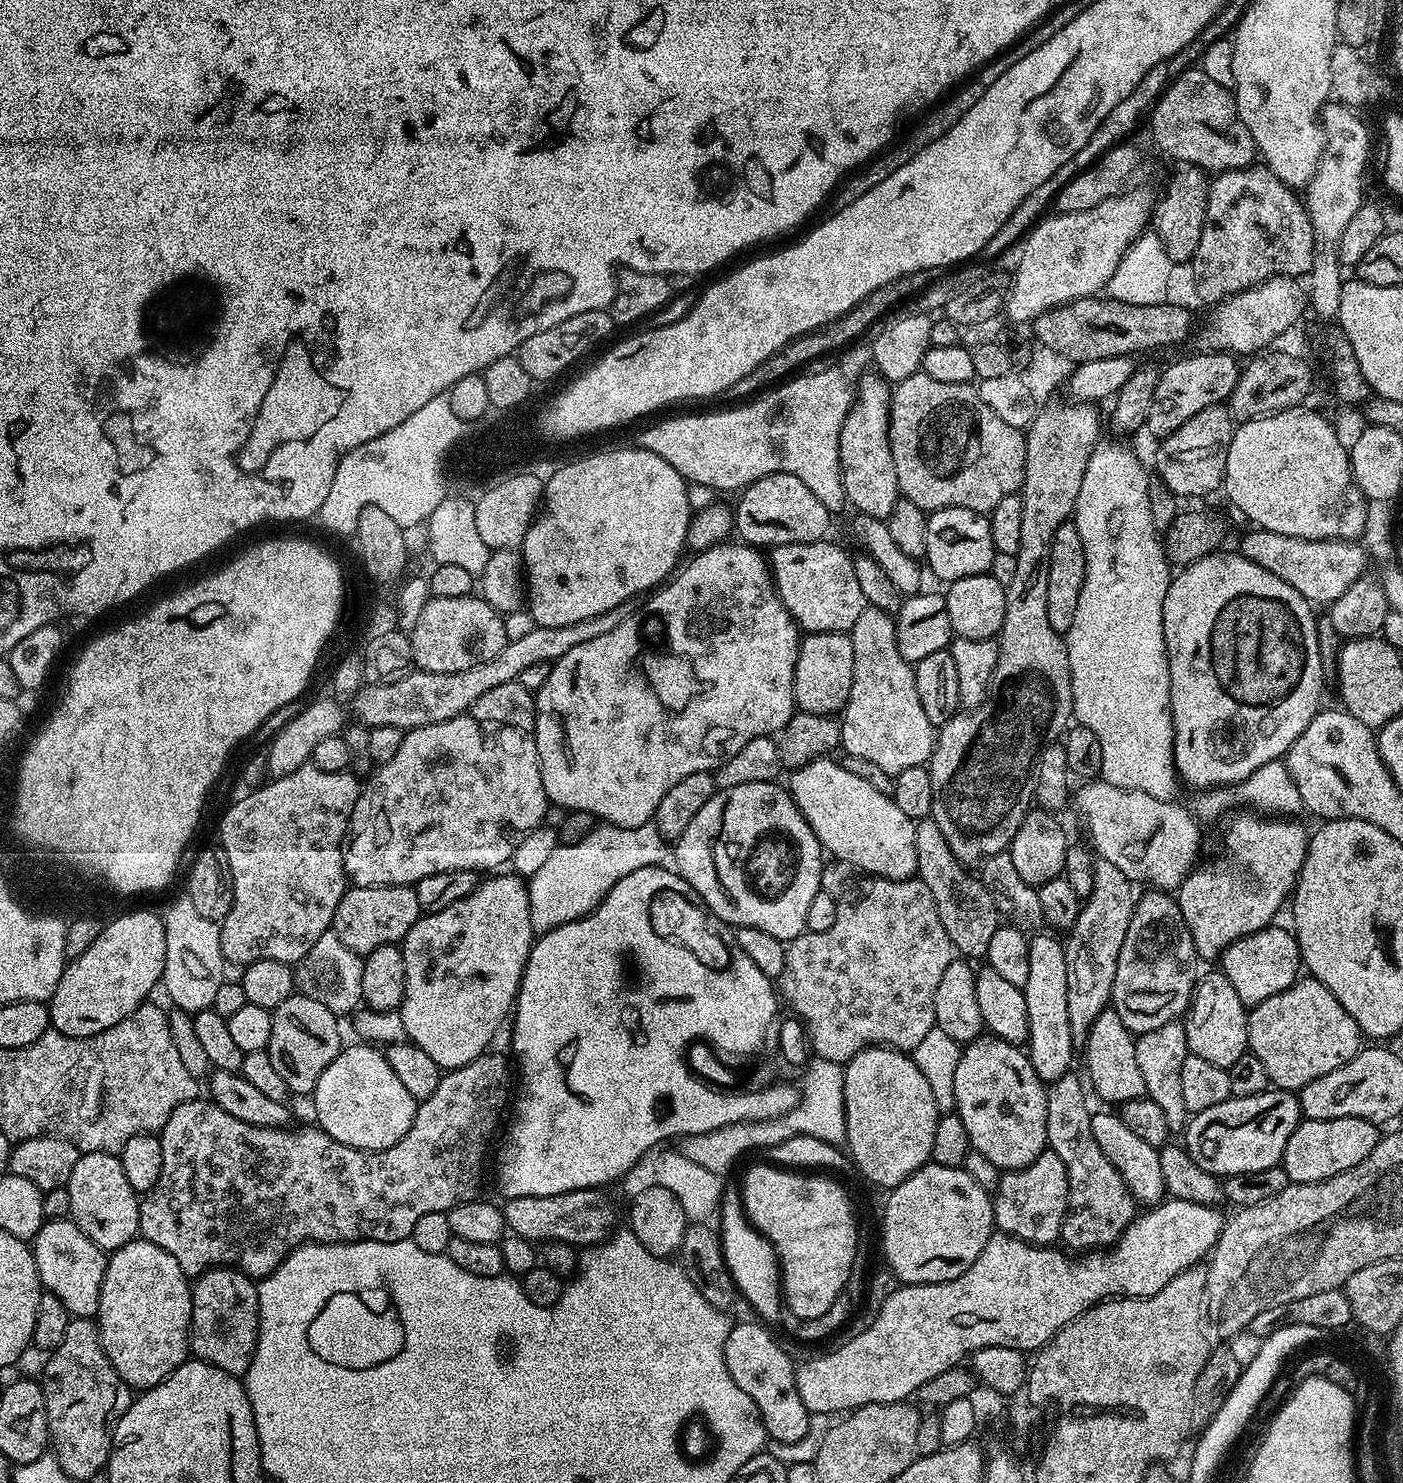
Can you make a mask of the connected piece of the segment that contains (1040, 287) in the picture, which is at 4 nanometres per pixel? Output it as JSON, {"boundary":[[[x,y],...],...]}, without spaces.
{"boundary":[[[1132,195],[1115,196],[1094,206],[1094,210],[1078,214],[1049,215],[1027,233],[1019,249],[1020,265],[1012,280],[1012,290],[1010,286],[1006,296],[1006,312],[1014,323],[1031,325],[1051,308],[1105,291],[1128,246],[1150,224],[1150,200],[1148,204],[1146,197]]]}

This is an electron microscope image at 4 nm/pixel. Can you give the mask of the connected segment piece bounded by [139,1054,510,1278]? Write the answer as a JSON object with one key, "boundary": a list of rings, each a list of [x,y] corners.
{"boundary":[[[485,1054],[474,1058],[474,1062],[470,1062],[461,1068],[453,1068],[445,1071],[438,1082],[438,1090],[434,1090],[434,1094],[430,1094],[428,1100],[421,1100],[417,1103],[416,1113],[414,1114],[414,1122],[410,1126],[410,1130],[406,1130],[406,1134],[398,1142],[394,1142],[394,1146],[383,1148],[377,1152],[366,1152],[363,1148],[351,1148],[342,1142],[338,1142],[334,1138],[330,1138],[330,1134],[326,1134],[323,1128],[319,1126],[311,1126],[312,1128],[296,1129],[295,1126],[286,1128],[263,1128],[262,1126],[250,1126],[246,1122],[238,1122],[238,1118],[233,1118],[232,1115],[226,1114],[226,1110],[222,1110],[217,1104],[212,1103],[208,1098],[197,1098],[186,1102],[182,1106],[178,1106],[178,1110],[174,1110],[174,1114],[170,1114],[170,1118],[166,1122],[166,1126],[161,1128],[158,1135],[160,1137],[160,1145],[162,1146],[162,1174],[158,1174],[158,1182],[151,1188],[150,1191],[140,1201],[140,1230],[139,1235],[143,1239],[154,1242],[154,1246],[162,1246],[162,1250],[166,1250],[166,1254],[170,1254],[178,1261],[178,1266],[182,1266],[182,1270],[189,1276],[195,1278],[202,1273],[207,1272],[210,1268],[236,1268],[239,1272],[243,1272],[245,1276],[253,1278],[263,1278],[270,1275],[278,1265],[280,1265],[287,1256],[289,1256],[295,1248],[299,1248],[301,1244],[315,1242],[317,1244],[353,1244],[355,1240],[377,1240],[378,1242],[398,1242],[399,1240],[407,1240],[412,1235],[414,1230],[414,1222],[418,1222],[418,1218],[422,1218],[422,1214],[434,1214],[435,1212],[449,1212],[456,1204],[462,1202],[470,1202],[477,1199],[481,1195],[480,1179],[484,1176],[484,1155],[488,1152],[488,1143],[492,1140],[492,1135],[496,1132],[496,1127],[500,1124],[500,1115],[505,1115],[506,1109],[510,1104],[510,1092],[508,1096],[508,1064],[500,1056],[492,1056],[493,1054]]]}

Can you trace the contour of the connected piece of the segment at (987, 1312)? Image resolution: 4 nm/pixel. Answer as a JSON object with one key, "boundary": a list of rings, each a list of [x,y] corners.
{"boundary":[[[1171,1198],[1165,1199],[1163,1202],[1149,1207],[1145,1211],[1148,1212],[1145,1216],[1144,1213],[1137,1215],[1130,1227],[1116,1239],[1115,1244],[1111,1245],[1110,1250],[1089,1251],[1087,1254],[1081,1255],[1084,1256],[1081,1260],[1071,1260],[1067,1256],[1067,1254],[1069,1255],[1067,1251],[1064,1251],[1065,1253],[1059,1252],[1059,1247],[1056,1246],[1027,1244],[1017,1236],[1007,1236],[999,1230],[993,1231],[992,1237],[988,1239],[986,1246],[982,1250],[982,1254],[978,1254],[975,1262],[958,1278],[947,1280],[946,1282],[938,1282],[937,1284],[905,1284],[889,1291],[885,1300],[875,1309],[876,1317],[873,1318],[872,1325],[865,1332],[860,1332],[857,1336],[850,1337],[845,1344],[838,1345],[833,1352],[824,1352],[821,1356],[816,1356],[813,1360],[806,1361],[804,1365],[799,1365],[796,1368],[798,1394],[802,1398],[802,1402],[807,1406],[809,1413],[828,1412],[837,1414],[837,1412],[840,1412],[839,1414],[848,1414],[867,1404],[899,1404],[907,1401],[919,1393],[920,1387],[924,1383],[930,1382],[932,1378],[936,1378],[944,1370],[950,1370],[951,1367],[967,1361],[972,1353],[982,1350],[986,1346],[1010,1346],[1014,1350],[1025,1354],[1035,1353],[1043,1348],[1048,1341],[1054,1339],[1056,1334],[1062,1331],[1071,1320],[1076,1320],[1081,1314],[1087,1312],[1093,1304],[1101,1303],[1109,1299],[1109,1297],[1143,1298],[1145,1296],[1153,1296],[1158,1294],[1158,1290],[1162,1290],[1162,1286],[1166,1286],[1166,1282],[1170,1282],[1170,1278],[1174,1278],[1179,1272],[1185,1272],[1187,1268],[1197,1267],[1215,1248],[1216,1239],[1220,1236],[1220,1231],[1224,1229],[1226,1216],[1225,1213],[1222,1214],[1219,1211],[1221,1209],[1216,1206],[1199,1205],[1197,1202],[1180,1201]]]}

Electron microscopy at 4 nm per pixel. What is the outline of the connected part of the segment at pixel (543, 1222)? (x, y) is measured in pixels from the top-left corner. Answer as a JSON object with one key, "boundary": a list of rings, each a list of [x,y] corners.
{"boundary":[[[587,1188],[553,1196],[508,1198],[502,1204],[504,1222],[511,1235],[533,1242],[557,1240],[573,1246],[602,1244],[617,1227],[616,1208],[604,1194],[599,1188]]]}

